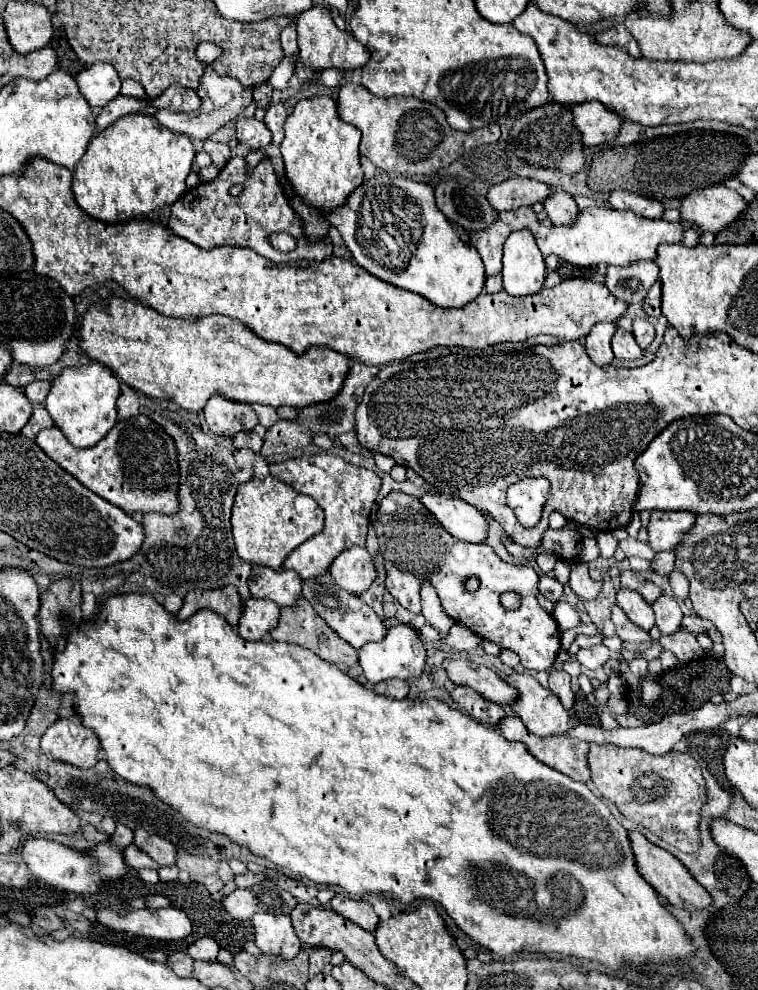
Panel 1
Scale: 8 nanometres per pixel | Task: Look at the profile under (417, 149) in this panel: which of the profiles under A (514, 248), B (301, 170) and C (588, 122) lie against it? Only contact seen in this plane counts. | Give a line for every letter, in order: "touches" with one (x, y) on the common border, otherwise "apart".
A: apart
B: touches (350, 124)
C: apart

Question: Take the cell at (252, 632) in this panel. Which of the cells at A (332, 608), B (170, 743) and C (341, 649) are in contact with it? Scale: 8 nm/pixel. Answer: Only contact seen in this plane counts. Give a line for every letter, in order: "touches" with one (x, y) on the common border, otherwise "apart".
A: apart
B: touches (245, 638)
C: touches (278, 620)

